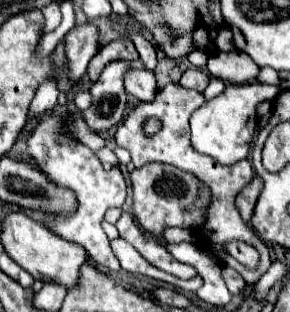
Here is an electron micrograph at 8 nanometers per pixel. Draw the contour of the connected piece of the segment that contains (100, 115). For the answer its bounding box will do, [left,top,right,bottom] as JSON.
[83,60,131,132]

